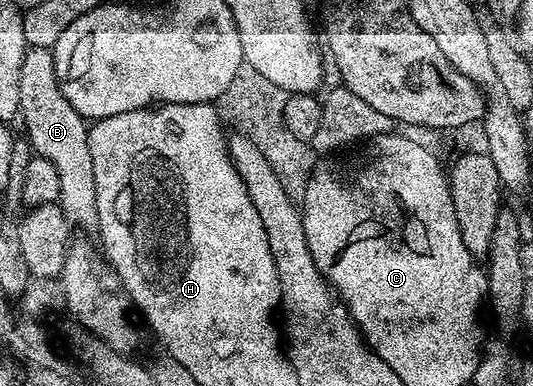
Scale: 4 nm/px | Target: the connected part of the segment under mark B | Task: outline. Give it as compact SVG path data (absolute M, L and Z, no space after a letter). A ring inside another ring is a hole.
M26 49L23 68L19 72L20 117L25 118L27 139L32 153L38 158L51 160L55 172L59 172L59 196L57 202L66 223L74 222L81 230L97 230L97 205L95 204L95 168L91 164L89 126L75 108L63 96L59 80L55 76L55 60L52 49Z

